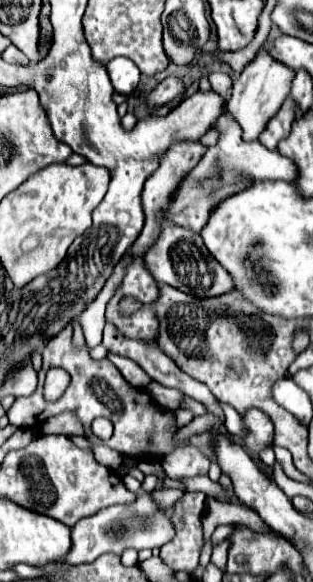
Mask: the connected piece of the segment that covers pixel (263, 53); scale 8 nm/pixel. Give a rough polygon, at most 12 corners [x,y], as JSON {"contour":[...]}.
{"contour":[[262,49],[234,79],[226,111],[256,141],[290,95],[294,69]]}

